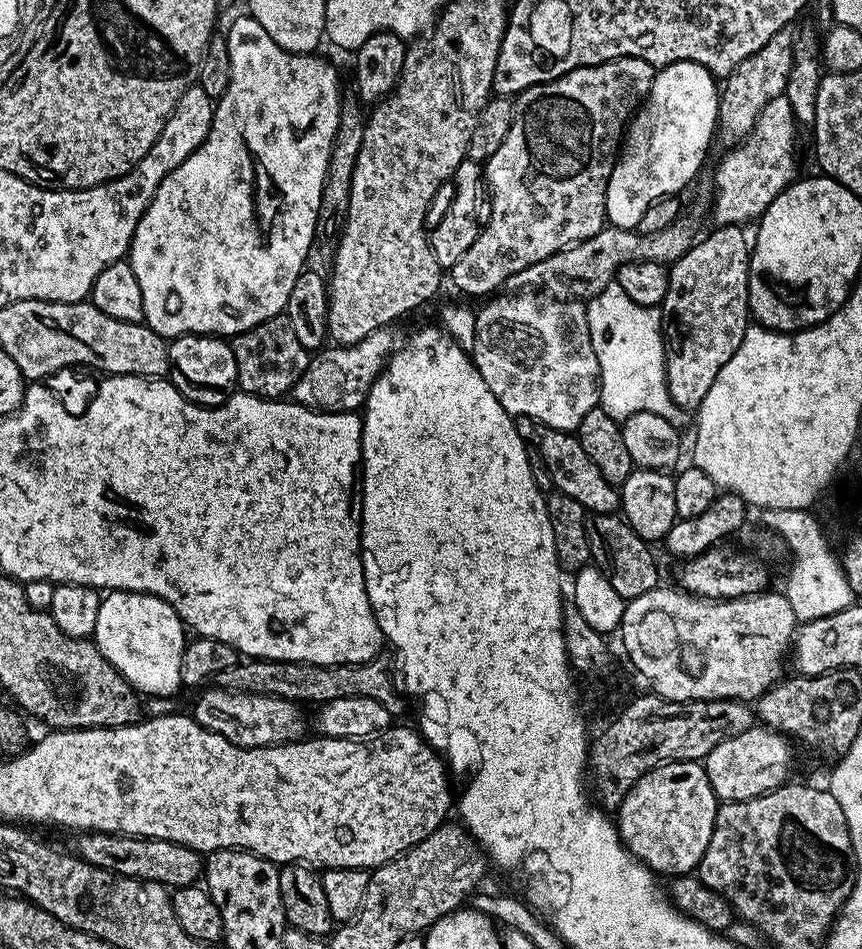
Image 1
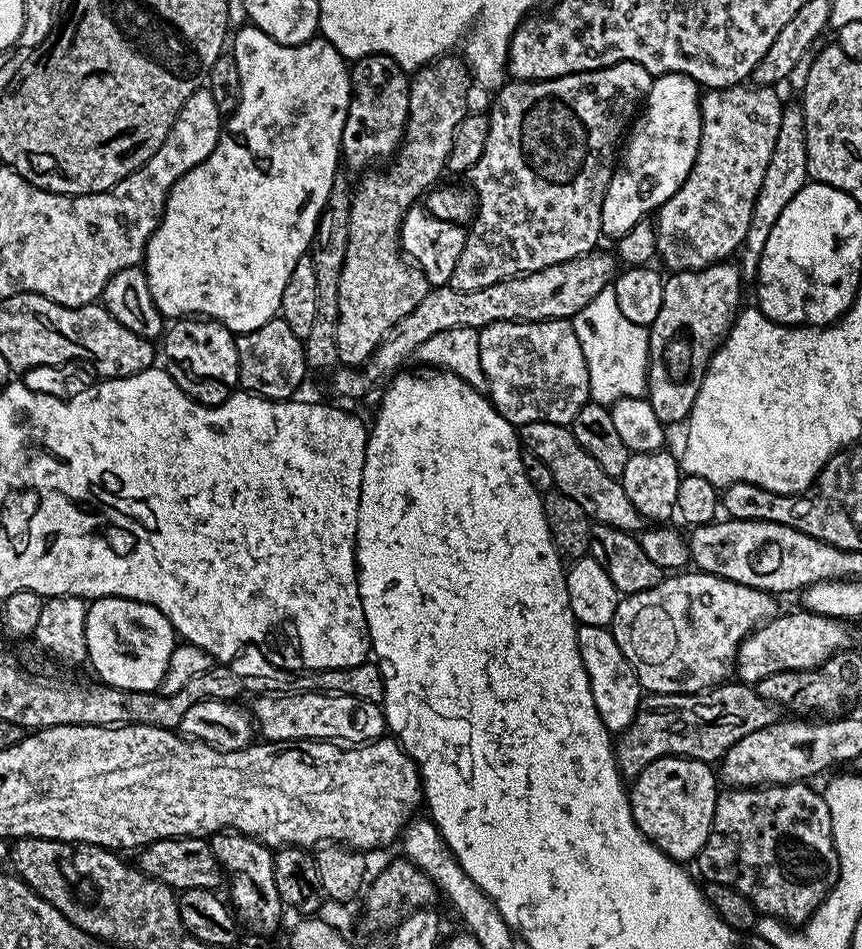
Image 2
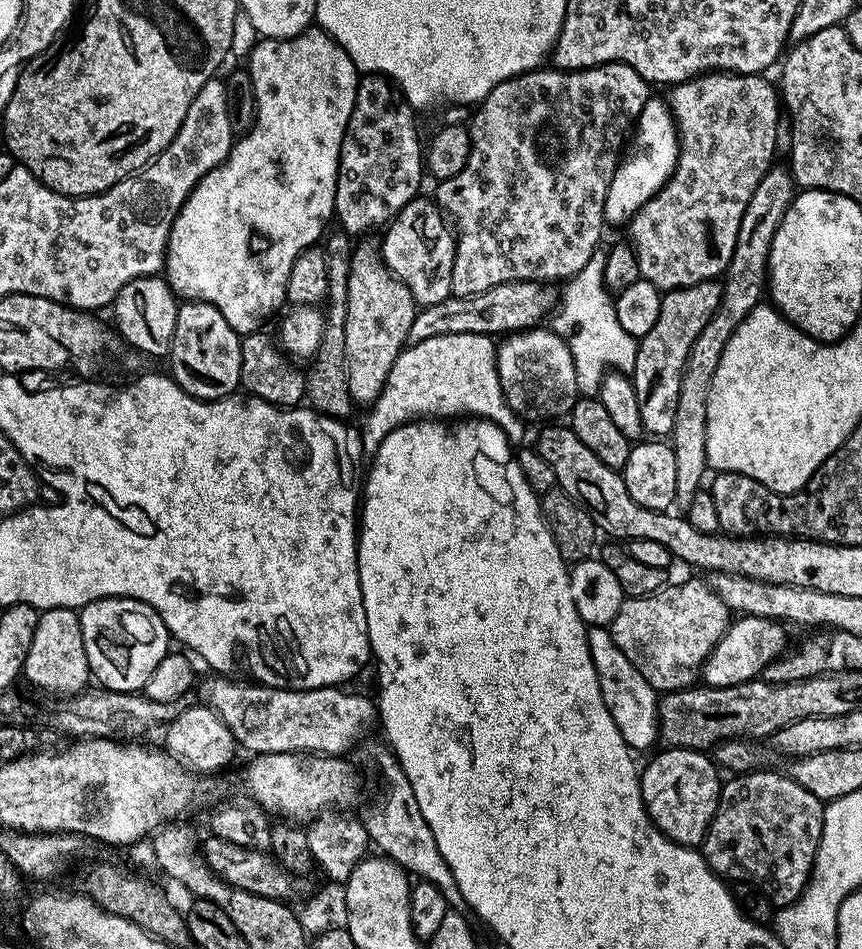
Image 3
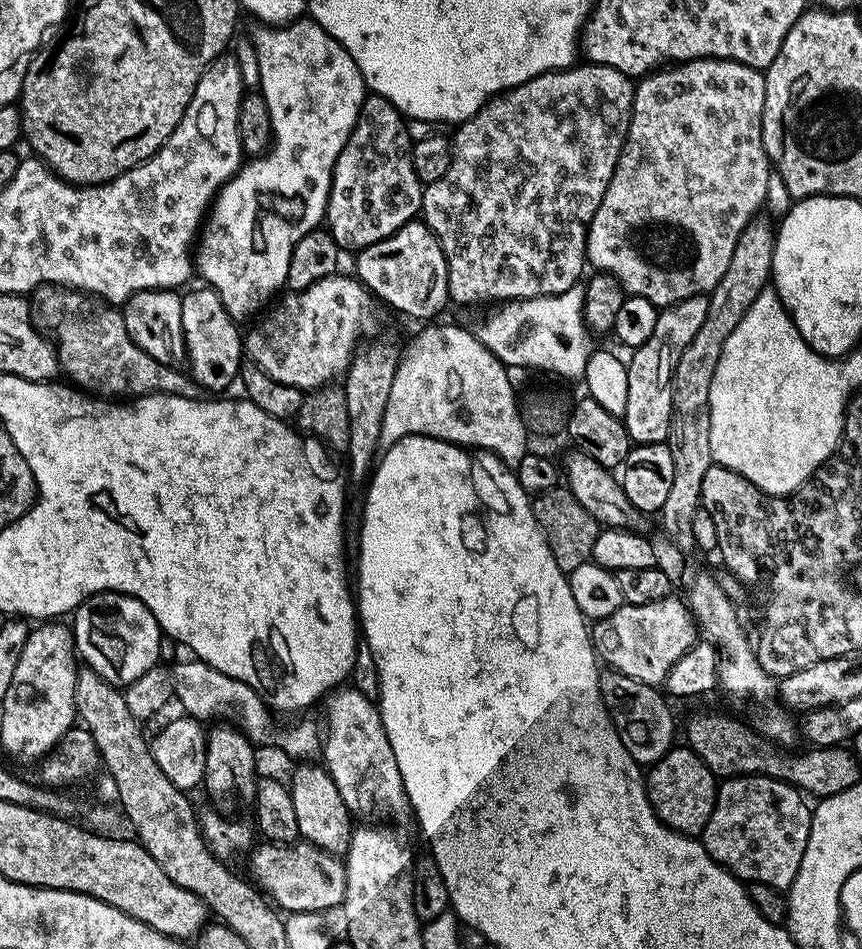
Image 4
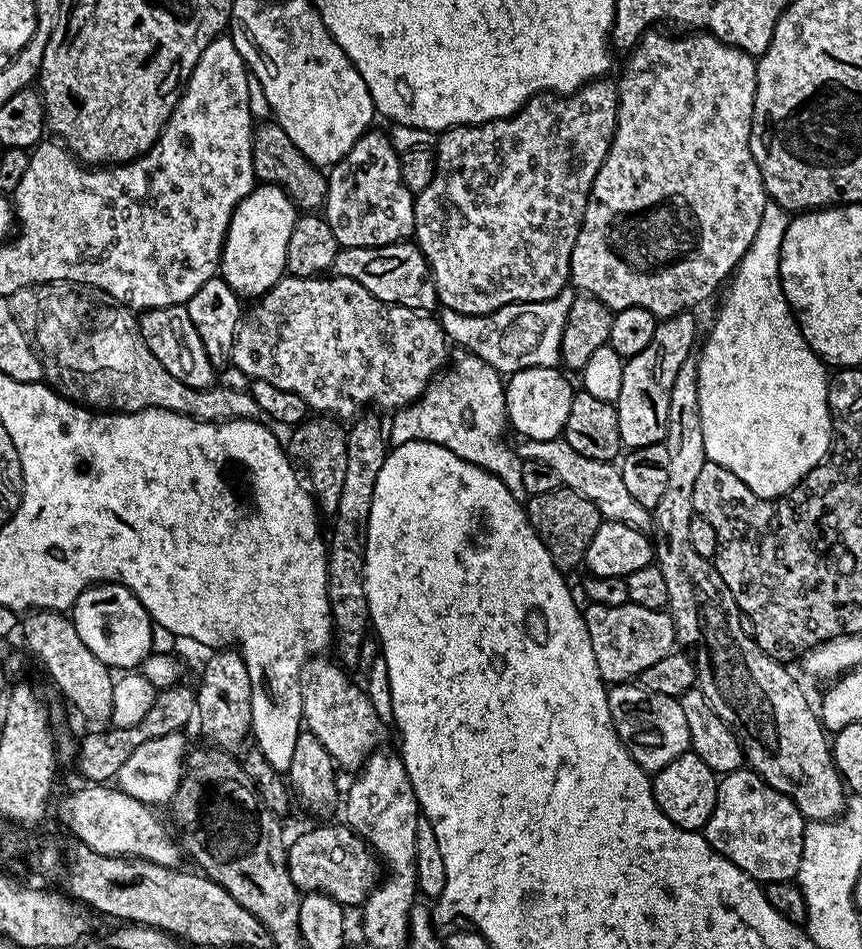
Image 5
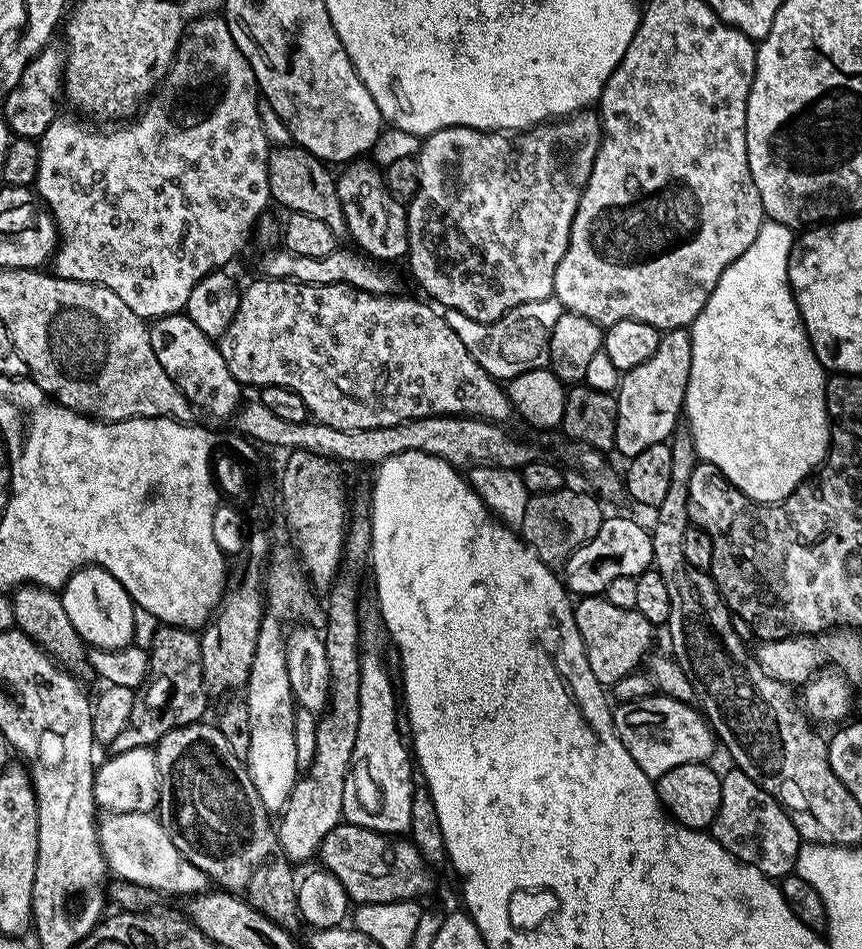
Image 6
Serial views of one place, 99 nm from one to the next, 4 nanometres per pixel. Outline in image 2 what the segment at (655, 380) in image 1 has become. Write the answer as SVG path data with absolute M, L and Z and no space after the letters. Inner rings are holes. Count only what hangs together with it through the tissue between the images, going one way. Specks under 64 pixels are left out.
M612 287L603 288L571 321L572 329L582 342L582 354L586 354L591 399L611 406L622 396L644 396L648 383L648 328L630 322L630 318L618 310Z

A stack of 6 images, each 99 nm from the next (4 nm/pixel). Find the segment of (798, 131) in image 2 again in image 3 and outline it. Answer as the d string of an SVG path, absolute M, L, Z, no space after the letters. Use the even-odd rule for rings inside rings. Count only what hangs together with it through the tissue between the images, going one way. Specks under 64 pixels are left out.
M773 166L768 173L754 186L754 194L750 202L746 202L746 214L742 214L742 226L738 226L738 238L734 242L734 254L728 263L728 270L722 277L722 298L718 310L706 322L702 334L694 342L680 379L680 397L676 411L676 424L670 433L670 443L674 450L676 463L676 499L680 502L691 501L701 487L700 479L708 468L706 458L706 402L708 391L714 378L714 370L718 370L718 362L722 362L722 354L734 334L734 330L748 317L750 310L761 307L766 296L768 283L768 259L774 242L774 234L778 234L778 226L792 205L794 181L787 167Z

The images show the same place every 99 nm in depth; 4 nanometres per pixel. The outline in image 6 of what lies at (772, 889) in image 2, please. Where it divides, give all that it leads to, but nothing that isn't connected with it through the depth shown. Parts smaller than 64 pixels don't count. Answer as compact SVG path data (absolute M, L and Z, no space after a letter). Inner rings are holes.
M739 770L724 772L720 777L722 802L710 825L710 834L734 858L754 866L762 874L783 878L796 867L798 850L802 843L787 810L758 782Z

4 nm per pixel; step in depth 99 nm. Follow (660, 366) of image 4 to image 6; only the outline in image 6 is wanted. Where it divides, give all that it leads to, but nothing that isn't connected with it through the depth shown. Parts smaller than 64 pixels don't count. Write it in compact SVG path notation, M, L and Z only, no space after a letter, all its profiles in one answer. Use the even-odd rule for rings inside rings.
M675 328L663 333L658 342L658 350L642 362L642 366L634 366L634 370L623 373L619 377L616 397L616 447L624 458L642 454L642 450L650 450L650 446L665 443L675 433L681 423L680 411L685 411L686 386L690 374L690 358L692 357L692 334L688 328Z

